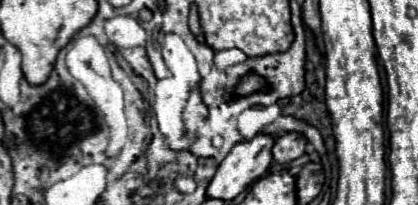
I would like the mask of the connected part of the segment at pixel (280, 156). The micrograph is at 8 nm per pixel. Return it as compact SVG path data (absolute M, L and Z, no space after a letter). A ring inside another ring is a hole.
M286 132L284 136L276 138L272 146L272 162L288 164L304 154L304 136L296 132Z

